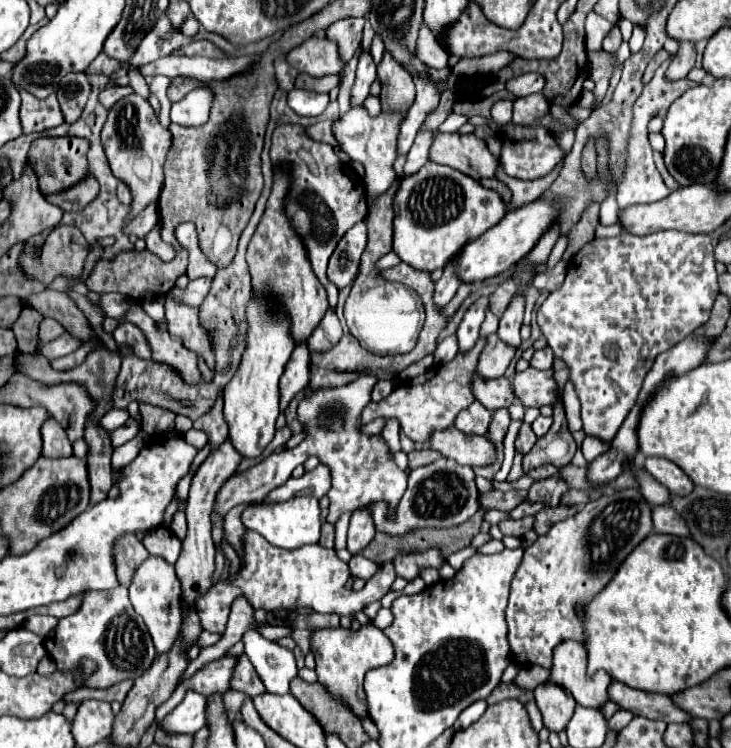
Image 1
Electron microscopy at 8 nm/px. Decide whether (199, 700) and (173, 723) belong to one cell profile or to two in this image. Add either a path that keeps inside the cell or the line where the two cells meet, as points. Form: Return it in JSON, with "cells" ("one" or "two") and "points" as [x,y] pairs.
{"cells":"one","points":[[189,714]]}

